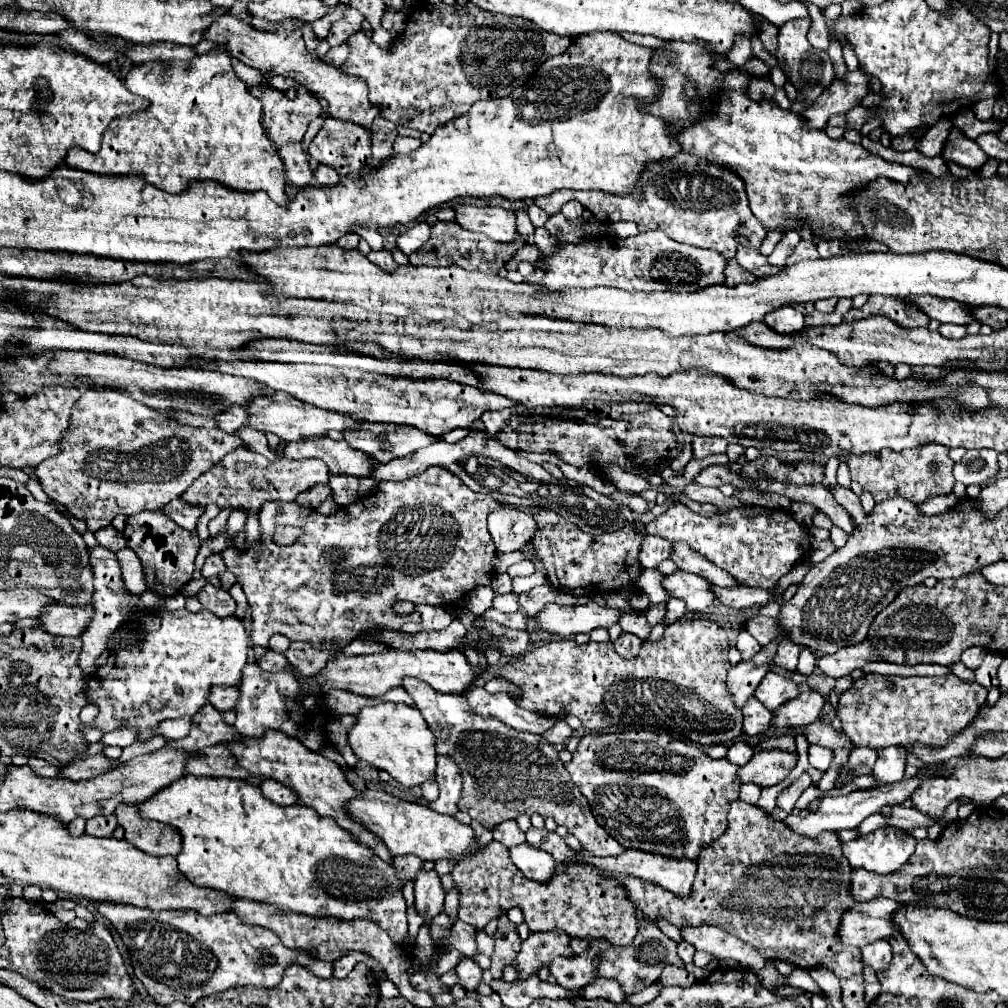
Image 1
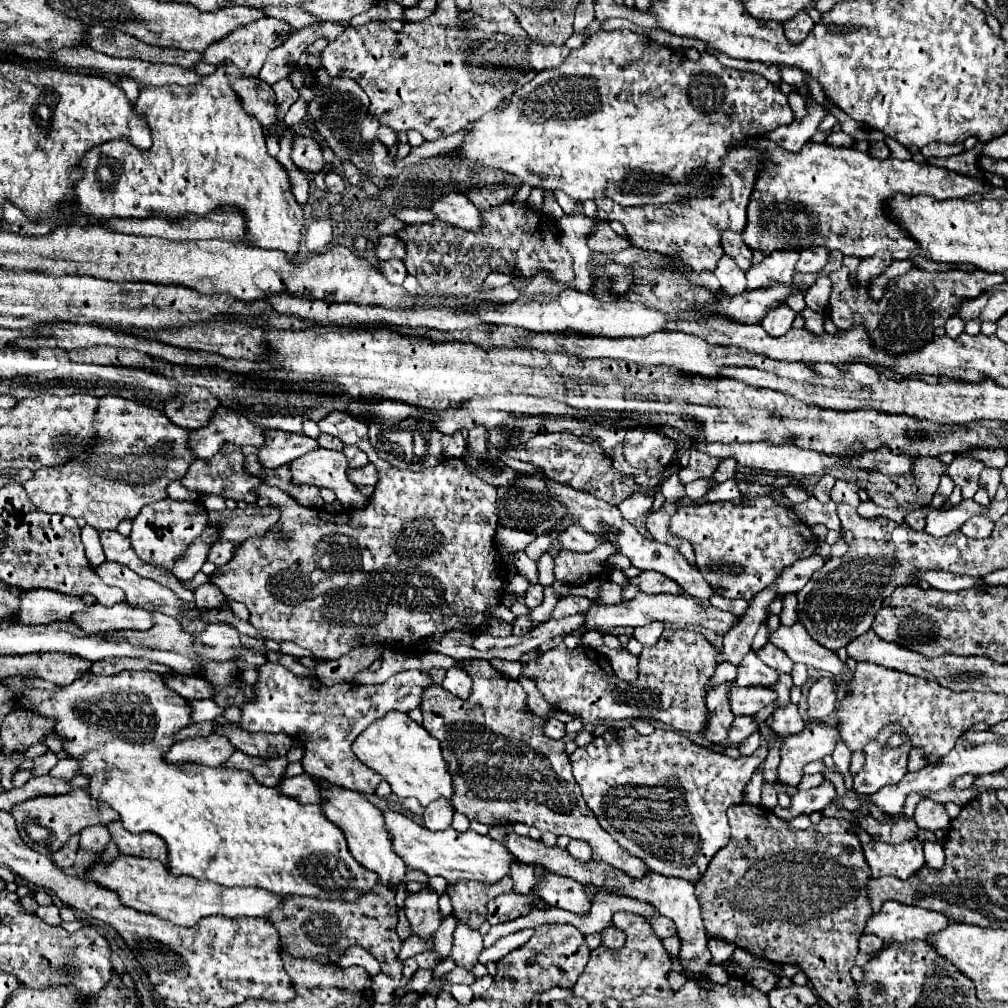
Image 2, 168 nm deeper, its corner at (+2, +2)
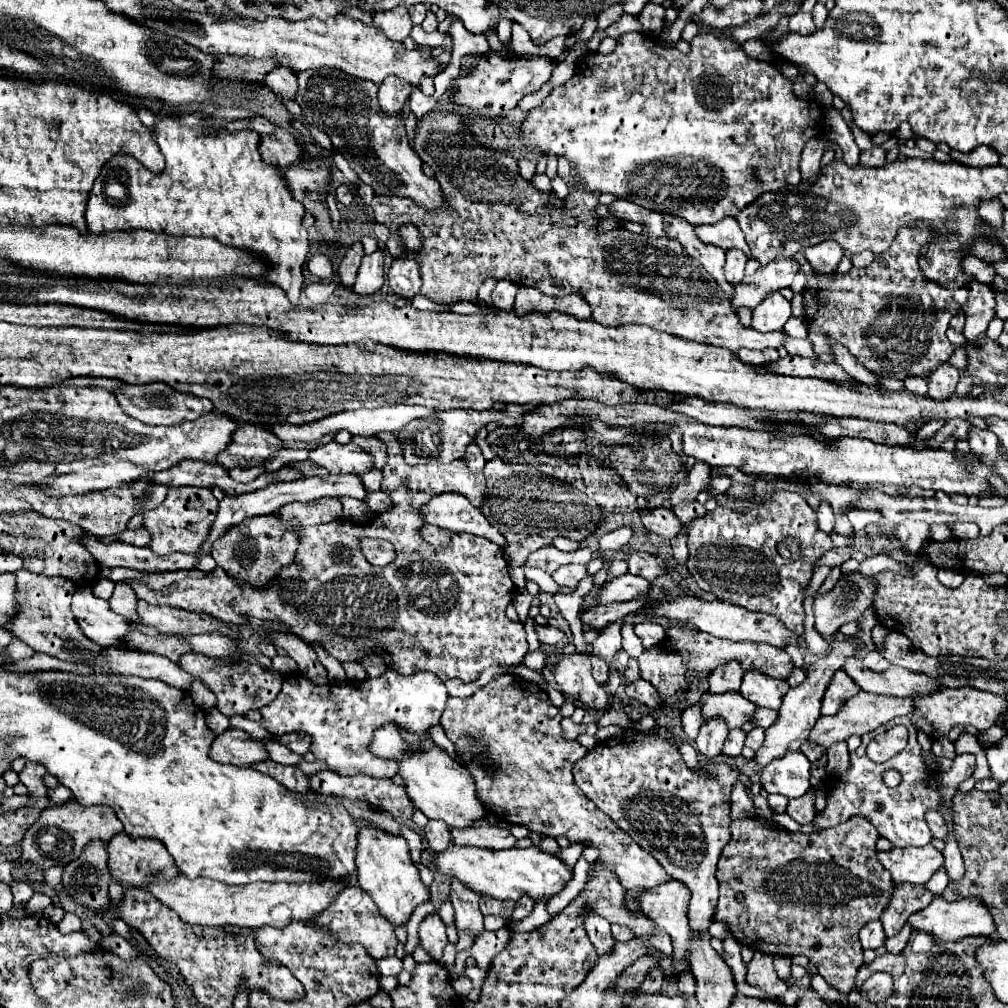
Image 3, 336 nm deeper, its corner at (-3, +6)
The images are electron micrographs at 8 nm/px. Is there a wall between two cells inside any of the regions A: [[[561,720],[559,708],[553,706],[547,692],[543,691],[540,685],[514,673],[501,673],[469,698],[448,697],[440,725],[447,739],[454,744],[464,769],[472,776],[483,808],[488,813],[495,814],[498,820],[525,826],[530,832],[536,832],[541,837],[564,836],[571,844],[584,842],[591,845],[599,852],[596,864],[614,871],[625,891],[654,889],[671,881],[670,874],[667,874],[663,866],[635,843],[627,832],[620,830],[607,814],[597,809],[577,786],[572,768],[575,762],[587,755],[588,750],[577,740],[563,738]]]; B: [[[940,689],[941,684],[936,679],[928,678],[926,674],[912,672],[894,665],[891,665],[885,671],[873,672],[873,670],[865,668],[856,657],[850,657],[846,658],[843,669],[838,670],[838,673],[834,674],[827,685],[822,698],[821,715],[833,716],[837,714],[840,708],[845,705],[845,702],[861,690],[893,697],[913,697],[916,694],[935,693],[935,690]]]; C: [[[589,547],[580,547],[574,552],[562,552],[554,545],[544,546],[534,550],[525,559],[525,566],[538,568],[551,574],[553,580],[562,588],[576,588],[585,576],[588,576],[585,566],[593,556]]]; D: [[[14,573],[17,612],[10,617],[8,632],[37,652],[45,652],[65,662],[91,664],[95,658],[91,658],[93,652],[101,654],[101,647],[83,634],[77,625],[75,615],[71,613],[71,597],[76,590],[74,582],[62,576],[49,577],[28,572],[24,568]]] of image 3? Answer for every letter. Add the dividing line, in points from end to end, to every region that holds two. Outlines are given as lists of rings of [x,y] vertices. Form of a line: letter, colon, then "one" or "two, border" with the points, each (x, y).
A: one
B: two, border (842, 669), (851, 679), (861, 689)
C: two, border (585, 564), (563, 564), (551, 574)
D: one

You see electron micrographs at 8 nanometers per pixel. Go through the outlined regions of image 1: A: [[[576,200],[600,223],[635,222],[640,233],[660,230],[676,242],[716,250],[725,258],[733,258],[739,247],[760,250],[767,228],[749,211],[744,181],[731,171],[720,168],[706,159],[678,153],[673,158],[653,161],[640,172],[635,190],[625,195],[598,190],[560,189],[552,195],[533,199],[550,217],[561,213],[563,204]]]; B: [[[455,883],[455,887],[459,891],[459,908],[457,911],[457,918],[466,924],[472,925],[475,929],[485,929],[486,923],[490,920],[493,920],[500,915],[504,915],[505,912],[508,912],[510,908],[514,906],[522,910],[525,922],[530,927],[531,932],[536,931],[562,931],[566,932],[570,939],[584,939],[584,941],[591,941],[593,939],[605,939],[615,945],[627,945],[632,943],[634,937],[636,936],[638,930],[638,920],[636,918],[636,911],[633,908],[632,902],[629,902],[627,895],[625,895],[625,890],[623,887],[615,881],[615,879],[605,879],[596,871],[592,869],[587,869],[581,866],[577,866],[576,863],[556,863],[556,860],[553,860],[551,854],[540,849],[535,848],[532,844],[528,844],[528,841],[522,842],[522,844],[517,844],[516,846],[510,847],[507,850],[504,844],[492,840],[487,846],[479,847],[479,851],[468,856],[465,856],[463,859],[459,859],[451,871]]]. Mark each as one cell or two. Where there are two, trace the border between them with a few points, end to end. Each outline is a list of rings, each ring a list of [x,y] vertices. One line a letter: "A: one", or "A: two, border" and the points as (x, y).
A: one
B: two, border (508, 850), (508, 856), (511, 861), (524, 875), (532, 879), (547, 879), (558, 864)

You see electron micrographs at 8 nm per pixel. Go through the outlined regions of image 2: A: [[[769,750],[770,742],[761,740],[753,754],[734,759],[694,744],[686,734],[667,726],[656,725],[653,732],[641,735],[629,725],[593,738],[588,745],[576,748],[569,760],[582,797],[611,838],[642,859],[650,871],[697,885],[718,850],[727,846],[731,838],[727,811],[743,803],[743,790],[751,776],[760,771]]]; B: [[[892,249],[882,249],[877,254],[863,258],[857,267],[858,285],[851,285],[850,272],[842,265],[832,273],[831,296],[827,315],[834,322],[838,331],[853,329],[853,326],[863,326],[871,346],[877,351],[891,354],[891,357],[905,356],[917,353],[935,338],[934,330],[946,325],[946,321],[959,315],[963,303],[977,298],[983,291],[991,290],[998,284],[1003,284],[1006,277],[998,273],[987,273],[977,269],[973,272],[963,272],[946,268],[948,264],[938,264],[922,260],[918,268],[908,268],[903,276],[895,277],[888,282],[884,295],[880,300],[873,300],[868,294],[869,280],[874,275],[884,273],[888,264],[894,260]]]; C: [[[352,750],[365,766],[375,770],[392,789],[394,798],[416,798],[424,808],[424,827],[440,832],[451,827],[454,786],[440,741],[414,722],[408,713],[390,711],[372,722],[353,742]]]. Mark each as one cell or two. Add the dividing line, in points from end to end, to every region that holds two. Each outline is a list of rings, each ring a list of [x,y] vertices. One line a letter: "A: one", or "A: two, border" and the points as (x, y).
A: one
B: one
C: two, border (451, 804), (444, 799), (439, 799), (431, 802), (424, 809)

